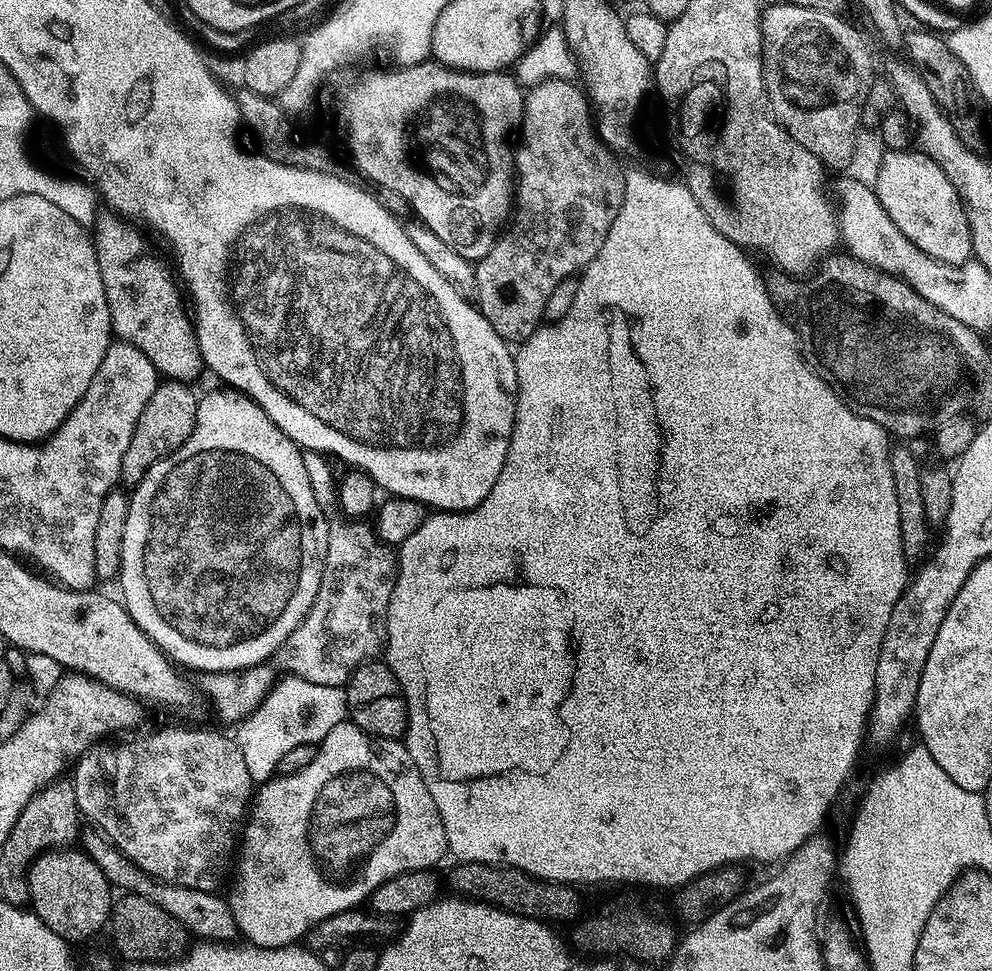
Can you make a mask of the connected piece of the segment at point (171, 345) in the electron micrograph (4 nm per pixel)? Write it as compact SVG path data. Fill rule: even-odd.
M101 215L95 221L94 243L98 270L102 270L102 286L106 286L113 333L127 344L138 346L138 350L150 358L161 377L193 382L199 378L200 372L205 371L205 366L189 311L187 314L184 310L180 294L169 274L144 249L143 240L127 228L127 223L107 215Z

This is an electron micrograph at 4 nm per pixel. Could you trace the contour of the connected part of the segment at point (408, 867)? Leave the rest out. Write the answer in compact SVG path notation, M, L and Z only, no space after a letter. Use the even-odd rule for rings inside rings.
M345 722L334 726L334 730L330 730L330 734L326 734L326 738L320 741L314 754L314 762L310 762L306 770L298 770L289 776L277 775L259 785L250 804L250 815L242 828L238 859L231 877L232 889L226 892L226 899L234 914L239 935L245 936L249 945L258 948L286 948L303 941L308 931L318 922L339 912L351 912L360 906L363 900L365 903L371 897L372 891L382 886L382 882L403 872L435 869L435 864L446 856L447 852L448 843L446 830L442 826L442 814L438 814L438 806L434 806L434 798L430 798L430 790L426 790L426 782L422 782L422 774L418 766L414 766L414 758L410 758L407 748L400 740L380 740L377 736L366 735L357 724Z

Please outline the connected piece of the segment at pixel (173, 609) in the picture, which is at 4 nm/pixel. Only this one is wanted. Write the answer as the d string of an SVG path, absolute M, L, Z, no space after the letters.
M235 390L208 392L199 397L196 406L196 425L184 445L174 454L159 460L131 489L126 514L126 534L122 538L122 566L118 577L119 595L130 618L177 665L193 668L199 674L210 672L239 672L271 661L286 642L289 634L306 618L326 562L328 545L328 516L320 509L310 490L310 477L306 475L304 452L295 444L256 403Z

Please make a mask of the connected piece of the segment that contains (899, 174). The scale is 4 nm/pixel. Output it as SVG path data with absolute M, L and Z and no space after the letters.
M889 151L887 155L876 172L874 187L894 226L898 226L898 230L918 246L918 250L930 254L930 258L947 264L968 263L973 259L970 222L958 190L954 190L954 182L942 174L938 162L922 151Z

